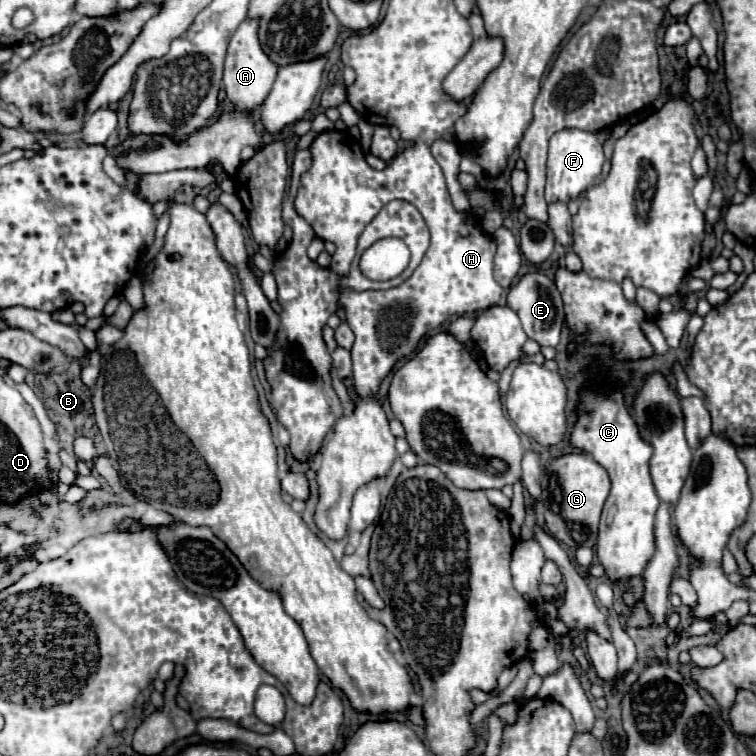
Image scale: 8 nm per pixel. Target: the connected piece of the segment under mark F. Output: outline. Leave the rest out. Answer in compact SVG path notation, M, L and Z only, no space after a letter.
M566 128L562 132L556 132L550 138L550 150L548 150L548 180L546 180L546 202L564 202L576 200L584 190L594 186L602 176L602 166L606 162L604 148L598 142L596 134Z

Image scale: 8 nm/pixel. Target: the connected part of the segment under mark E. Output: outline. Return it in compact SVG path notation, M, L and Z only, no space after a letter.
M532 272L520 278L508 292L508 306L518 314L526 336L536 340L542 348L556 346L560 342L560 330L564 324L564 308L562 308L560 292L548 276L540 272Z

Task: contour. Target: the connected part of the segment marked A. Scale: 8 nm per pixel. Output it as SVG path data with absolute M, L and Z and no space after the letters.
M242 20L242 24L236 28L228 42L228 52L226 52L226 64L224 64L224 90L226 96L232 100L232 104L240 110L256 110L264 98L268 96L274 78L276 78L278 66L262 52L262 46L258 44L258 20Z

